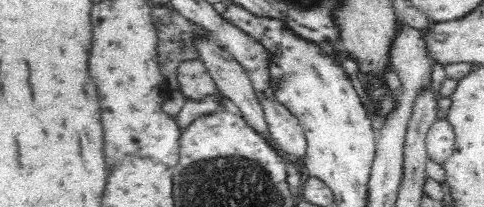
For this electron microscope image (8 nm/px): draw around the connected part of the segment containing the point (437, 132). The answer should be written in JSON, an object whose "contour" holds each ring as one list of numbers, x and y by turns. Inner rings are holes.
{"contour":[[444,119,433,121,426,136,426,150,429,159,441,165,455,151,456,136,451,122]]}

